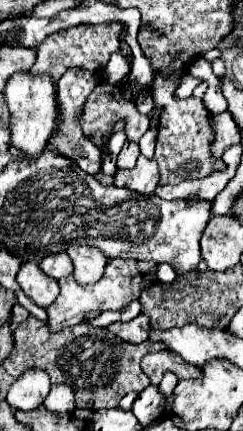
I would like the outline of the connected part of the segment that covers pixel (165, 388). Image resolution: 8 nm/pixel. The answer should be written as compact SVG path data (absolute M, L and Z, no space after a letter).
M167 372L159 384L159 390L164 397L169 398L178 382L179 380L177 379L176 375L171 372Z

